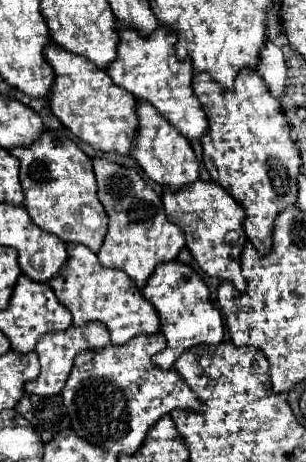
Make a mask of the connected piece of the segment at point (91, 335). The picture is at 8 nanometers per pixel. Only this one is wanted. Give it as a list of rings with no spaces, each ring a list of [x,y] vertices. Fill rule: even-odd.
[[[86,323],[86,327],[74,327],[72,325],[66,331],[44,335],[36,345],[36,353],[40,357],[42,371],[40,371],[36,381],[30,381],[24,385],[26,393],[34,393],[34,395],[42,395],[42,397],[58,395],[62,391],[66,379],[68,379],[74,357],[82,351],[98,351],[98,349],[106,347],[108,343],[110,343],[110,335],[106,335],[106,327],[102,327],[102,323]]]

